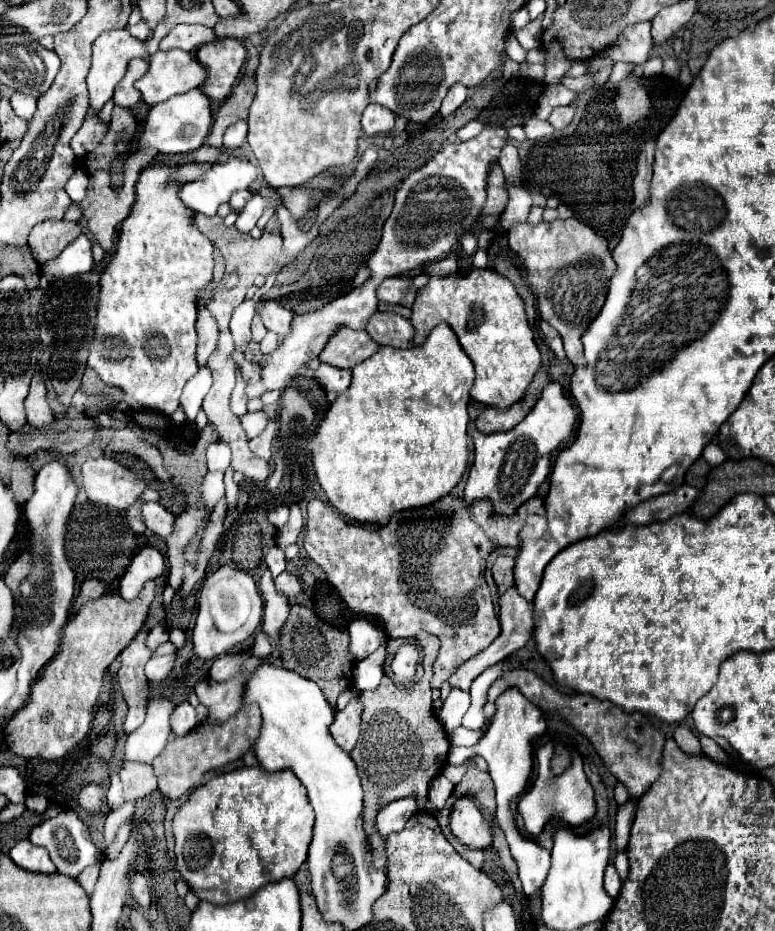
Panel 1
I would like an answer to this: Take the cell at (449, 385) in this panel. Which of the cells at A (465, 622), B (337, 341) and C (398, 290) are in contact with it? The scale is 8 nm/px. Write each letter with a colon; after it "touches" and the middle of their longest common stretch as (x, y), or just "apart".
A: touches (412, 508)
B: touches (366, 359)
C: apart

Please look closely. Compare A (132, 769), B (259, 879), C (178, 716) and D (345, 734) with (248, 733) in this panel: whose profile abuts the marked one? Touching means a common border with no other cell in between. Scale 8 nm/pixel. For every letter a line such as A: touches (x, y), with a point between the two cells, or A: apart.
A: touches (155, 775)
B: touches (193, 789)
C: touches (186, 733)
D: apart

